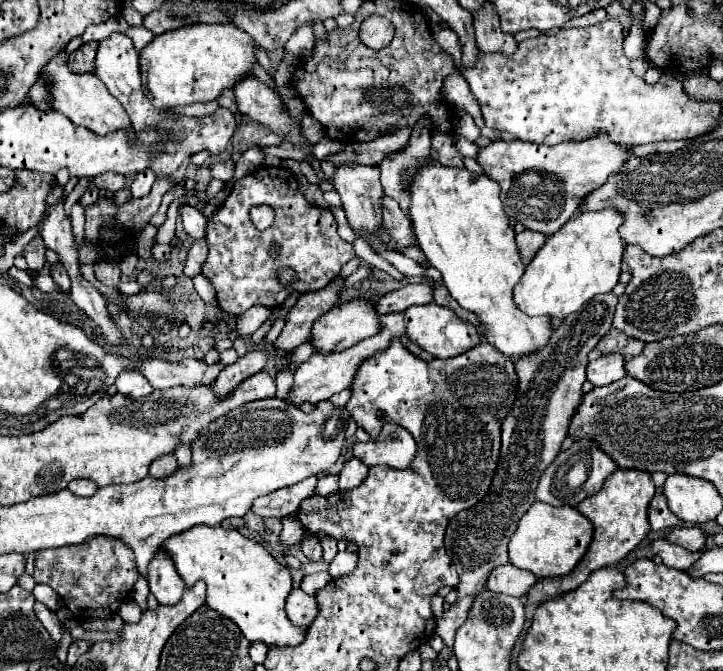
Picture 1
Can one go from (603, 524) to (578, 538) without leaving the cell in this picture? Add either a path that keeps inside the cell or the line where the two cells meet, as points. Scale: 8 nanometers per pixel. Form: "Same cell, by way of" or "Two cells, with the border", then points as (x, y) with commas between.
Two cells, with the border (576, 566), (586, 553), (586, 550), (588, 550), (594, 535), (592, 522), (583, 514), (580, 514), (576, 508)

